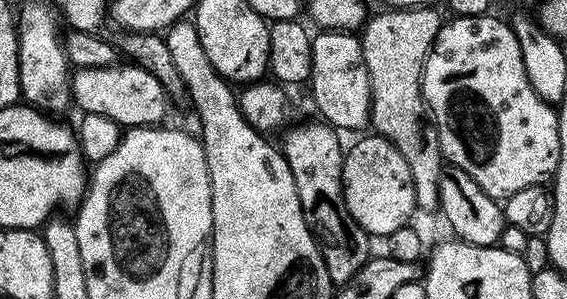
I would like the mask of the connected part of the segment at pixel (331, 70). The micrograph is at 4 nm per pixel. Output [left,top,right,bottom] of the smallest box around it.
[309,30,371,131]

